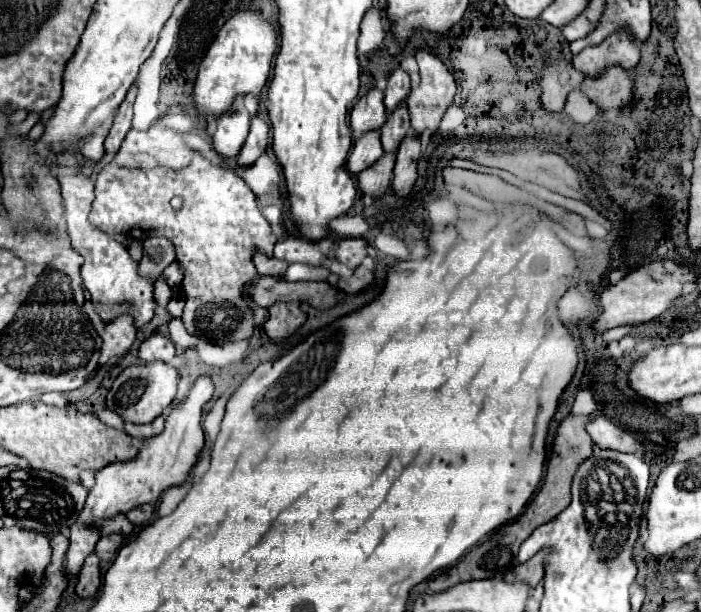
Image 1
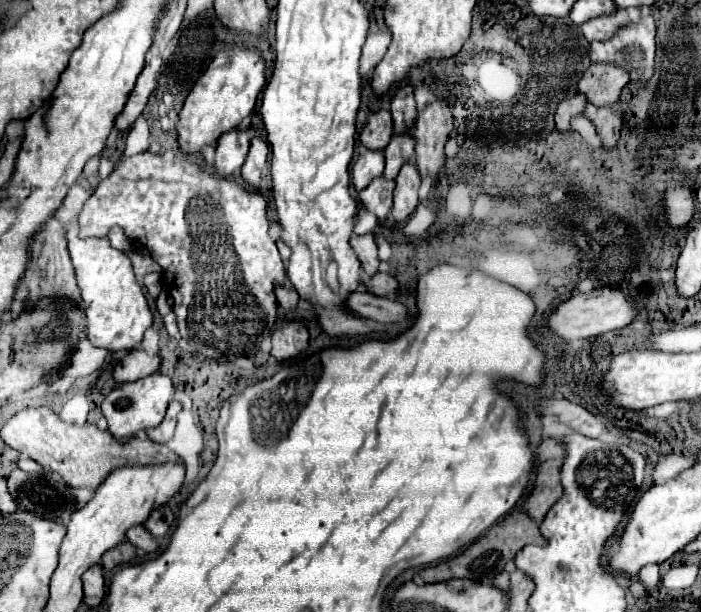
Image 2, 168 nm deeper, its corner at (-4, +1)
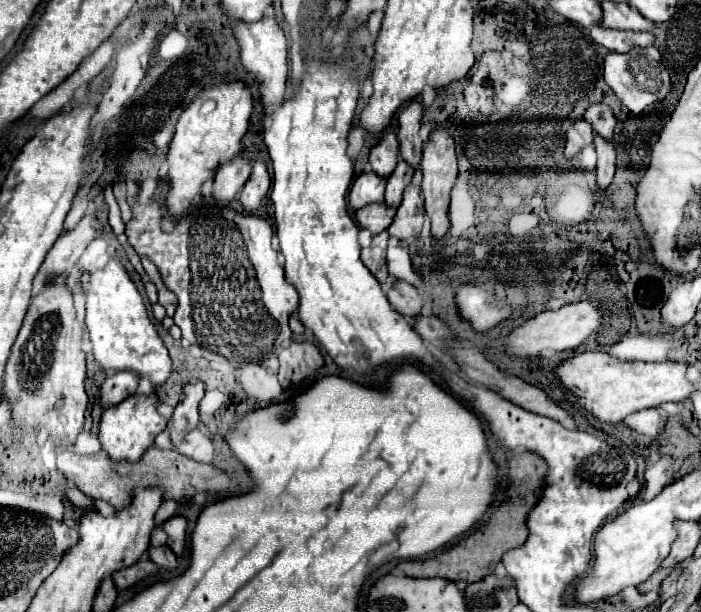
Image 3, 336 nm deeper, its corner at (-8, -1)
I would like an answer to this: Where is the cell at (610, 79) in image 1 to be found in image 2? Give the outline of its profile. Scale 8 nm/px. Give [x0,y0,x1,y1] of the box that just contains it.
[584,103,622,147]

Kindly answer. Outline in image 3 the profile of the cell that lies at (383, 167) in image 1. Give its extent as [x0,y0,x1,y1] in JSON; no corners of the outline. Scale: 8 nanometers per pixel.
[356,203,396,235]

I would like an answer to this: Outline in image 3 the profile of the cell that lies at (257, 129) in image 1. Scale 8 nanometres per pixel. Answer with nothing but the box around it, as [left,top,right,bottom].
[240,157,270,213]

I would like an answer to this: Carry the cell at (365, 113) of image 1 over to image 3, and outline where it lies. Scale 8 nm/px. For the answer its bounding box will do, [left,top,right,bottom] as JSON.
[370,133,398,179]

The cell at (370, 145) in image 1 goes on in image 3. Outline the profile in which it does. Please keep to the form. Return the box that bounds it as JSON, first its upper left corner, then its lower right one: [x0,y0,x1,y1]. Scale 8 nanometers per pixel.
[348,173,386,211]

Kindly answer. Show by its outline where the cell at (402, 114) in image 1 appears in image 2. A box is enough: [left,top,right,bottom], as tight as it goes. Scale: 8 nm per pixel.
[384,131,414,179]

